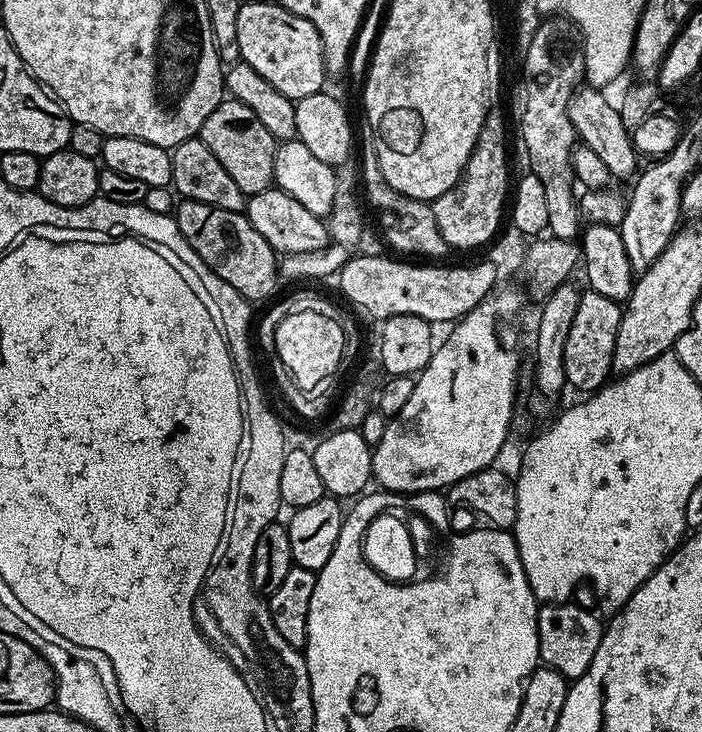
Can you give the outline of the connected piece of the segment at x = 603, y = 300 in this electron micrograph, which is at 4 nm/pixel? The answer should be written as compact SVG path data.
M591 290L581 291L578 311L574 314L570 335L566 338L566 358L564 359L568 384L584 392L580 394L595 393L596 389L609 383L621 315L622 308L617 301Z

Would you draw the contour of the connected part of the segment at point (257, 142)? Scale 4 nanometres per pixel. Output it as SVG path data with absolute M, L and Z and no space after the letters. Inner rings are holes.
M231 98L221 100L220 105L210 114L210 118L206 118L206 122L202 122L198 139L206 142L206 146L210 146L214 158L218 158L218 162L222 162L226 174L230 174L230 178L234 178L238 190L242 190L245 197L273 187L272 171L278 142L270 134L270 130L266 130L266 126L262 126L262 122L258 122L258 118L254 114L254 110L250 110L250 106Z

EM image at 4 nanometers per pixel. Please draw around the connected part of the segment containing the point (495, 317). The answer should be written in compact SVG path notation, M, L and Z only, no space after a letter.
M501 287L493 291L480 303L477 308L467 312L465 316L455 325L456 328L444 341L439 341L438 347L433 351L428 365L416 376L414 394L410 394L410 399L406 406L395 418L388 420L386 434L382 434L382 442L374 445L372 450L372 474L375 483L385 492L435 492L437 490L447 490L452 485L457 484L462 478L474 474L483 468L491 468L497 463L500 451L504 448L504 443L508 440L508 431L512 428L512 411L516 408L516 375L520 372L520 352L516 347L520 344L520 336L516 333L516 328L512 323L516 320L516 315L520 312L520 296L512 288Z

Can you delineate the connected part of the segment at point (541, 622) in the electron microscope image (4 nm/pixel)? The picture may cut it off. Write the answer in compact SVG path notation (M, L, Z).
M561 602L539 605L536 617L538 618L538 650L540 664L546 668L558 670L570 682L582 678L594 662L594 653L598 651L598 642L602 642L605 625L588 608L583 608L577 602Z

